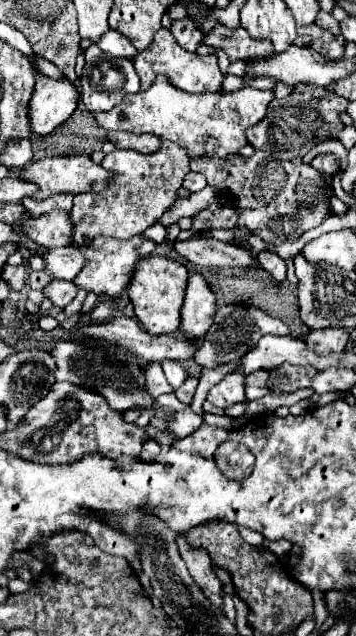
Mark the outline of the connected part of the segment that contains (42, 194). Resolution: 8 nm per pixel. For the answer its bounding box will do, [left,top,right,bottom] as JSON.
[17,154,111,200]

